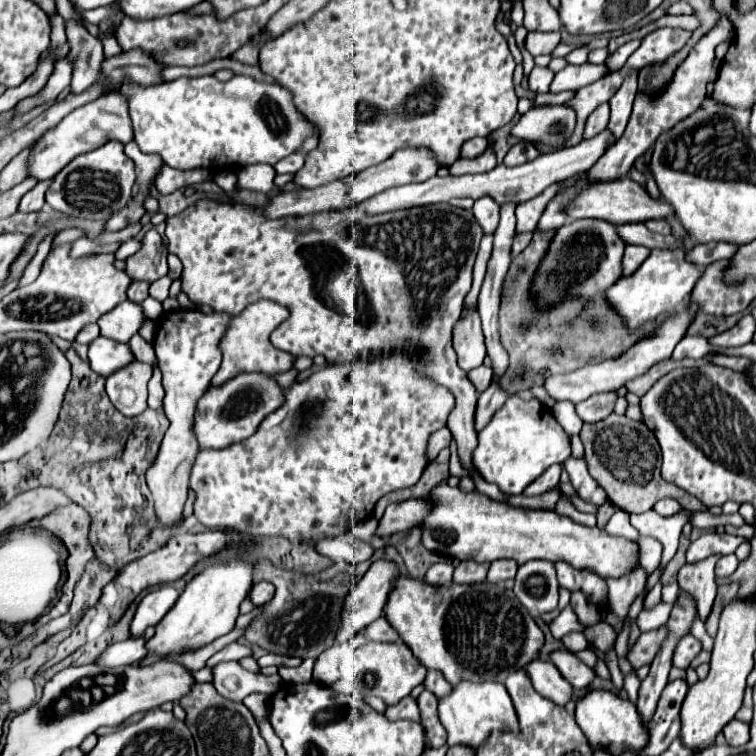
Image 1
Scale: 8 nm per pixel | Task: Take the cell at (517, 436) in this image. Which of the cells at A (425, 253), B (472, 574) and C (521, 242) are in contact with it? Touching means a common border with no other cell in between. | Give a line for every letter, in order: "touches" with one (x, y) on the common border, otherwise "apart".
A: touches (472, 451)
B: apart
C: apart

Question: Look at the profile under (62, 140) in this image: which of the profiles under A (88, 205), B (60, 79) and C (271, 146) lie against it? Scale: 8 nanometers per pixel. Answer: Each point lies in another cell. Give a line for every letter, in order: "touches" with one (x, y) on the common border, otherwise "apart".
A: touches (84, 153)
B: apart
C: touches (129, 113)

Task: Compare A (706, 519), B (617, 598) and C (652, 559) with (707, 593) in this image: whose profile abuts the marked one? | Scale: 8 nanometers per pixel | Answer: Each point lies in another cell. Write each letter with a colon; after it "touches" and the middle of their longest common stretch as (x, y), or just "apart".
A: apart
B: apart
C: apart

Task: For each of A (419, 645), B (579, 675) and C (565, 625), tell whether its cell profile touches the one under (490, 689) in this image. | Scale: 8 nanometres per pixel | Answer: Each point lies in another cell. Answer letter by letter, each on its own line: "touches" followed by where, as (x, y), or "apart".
A: touches (478, 681)
B: apart
C: apart

